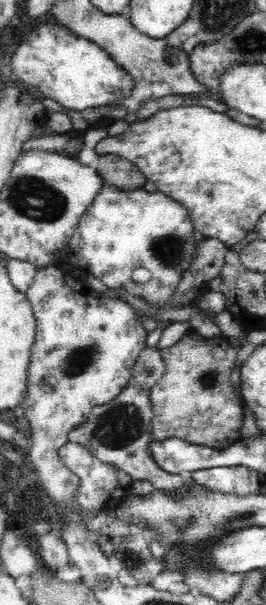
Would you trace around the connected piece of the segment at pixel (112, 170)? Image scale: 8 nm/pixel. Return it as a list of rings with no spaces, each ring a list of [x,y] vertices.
[[[100,155],[99,160],[95,168],[105,184],[125,190],[143,189],[146,178],[136,164],[119,155]]]

